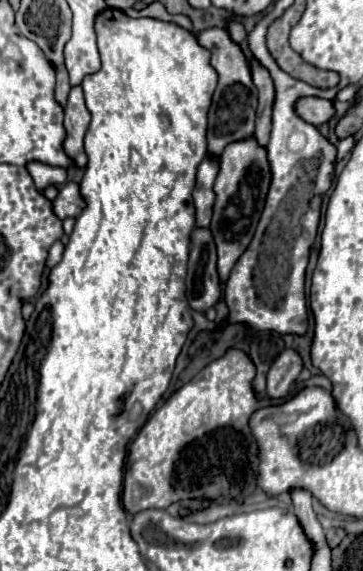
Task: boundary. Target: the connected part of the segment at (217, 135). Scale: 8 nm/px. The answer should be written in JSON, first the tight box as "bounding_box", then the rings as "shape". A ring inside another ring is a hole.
{"bounding_box":[198,27,256,159],"shape":[[[212,27],[198,33],[198,43],[210,51],[210,65],[218,73],[218,87],[212,97],[208,113],[208,157],[216,159],[222,155],[224,147],[236,141],[246,141],[254,135],[254,113],[256,113],[256,87],[252,83],[250,67],[244,53],[236,43],[230,41],[228,31]]]}

